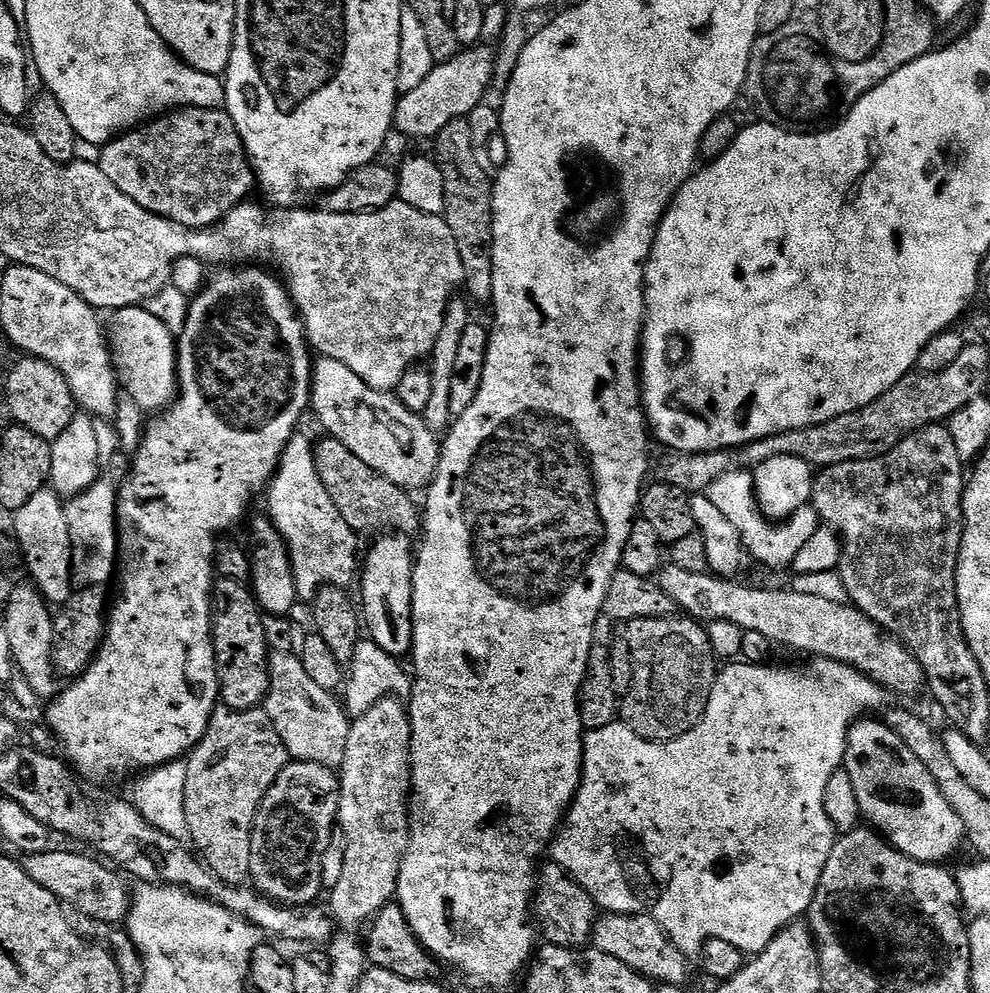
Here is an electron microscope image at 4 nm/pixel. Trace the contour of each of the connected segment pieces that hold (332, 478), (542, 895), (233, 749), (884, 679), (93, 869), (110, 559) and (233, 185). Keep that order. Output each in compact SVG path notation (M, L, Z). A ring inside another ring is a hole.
M323 438L324 440L316 440L314 444L315 449L315 457L316 457L316 466L318 477L321 478L322 485L325 486L326 491L330 494L331 501L334 502L334 505L338 506L339 513L342 514L343 518L346 518L346 522L352 524L352 526L356 530L361 530L361 528L384 528L380 530L387 530L389 533L392 534L413 534L412 532L419 533L422 528L422 512L421 509L418 507L416 508L416 504L414 501L411 500L409 493L398 487L394 482L390 482L386 478L382 478L382 474L378 474L378 470L370 470L370 466L366 466L366 462L362 462L362 458L358 458L355 454L350 454L350 450L346 450L346 446L342 446L342 442L338 442L337 440L331 438Z
M551 862L539 869L534 897L534 920L538 932L547 943L563 948L583 948L593 939L598 909L594 898L562 866ZM545 936L545 937L544 937Z
M223 706L217 707L212 713L206 734L199 740L195 748L188 753L186 757L186 823L190 826L191 847L195 849L201 860L211 868L212 873L219 878L224 884L247 885L250 880L250 838L254 830L254 822L258 810L262 806L262 798L266 798L266 790L270 790L270 786L274 786L274 782L278 778L278 774L282 774L282 770L290 762L290 757L286 746L282 742L282 738L278 738L278 730L274 730L272 720L265 714L263 707L251 708L250 710L234 710Z
M671 563L661 567L658 573L660 588L670 594L681 613L693 620L709 622L722 619L744 631L766 634L773 645L785 644L800 652L813 652L811 655L816 658L848 664L879 682L892 694L916 692L925 687L924 667L912 656L911 650L887 635L883 628L851 603L829 602L826 598L795 590L779 592L776 588L747 588L736 582L708 572L690 574L690 570L682 570L682 566Z
M49 850L33 856L24 856L22 863L26 874L30 874L30 878L38 882L38 886L46 886L50 894L54 894L61 901L78 906L83 913L90 914L90 917L99 920L104 926L116 926L119 925L116 924L119 920L121 923L128 915L130 888L124 885L125 877L119 871L113 870L99 859L96 860L91 860L80 852Z
M97 478L88 489L71 497L64 505L66 526L70 526L70 542L72 543L72 583L76 588L86 586L107 585L108 579L115 577L118 572L118 553L120 537L118 535L118 488L114 483Z
M177 109L131 129L101 147L99 166L138 206L196 231L224 219L256 186L241 135L223 109Z

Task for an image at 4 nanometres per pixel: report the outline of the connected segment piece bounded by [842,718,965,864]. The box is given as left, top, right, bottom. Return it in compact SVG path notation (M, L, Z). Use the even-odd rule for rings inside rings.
M860 718L853 723L848 731L848 753L844 756L843 767L854 782L854 794L858 794L860 815L879 835L883 836L893 848L902 854L922 860L926 864L943 861L943 856L952 856L965 839L964 828L960 824L958 814L942 798L942 790L930 778L930 770L918 762L918 758L910 751L910 746L890 730L883 719Z

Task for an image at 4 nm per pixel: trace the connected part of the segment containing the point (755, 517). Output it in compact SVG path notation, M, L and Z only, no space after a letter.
M746 470L732 471L718 478L718 481L708 488L706 498L733 521L740 532L745 551L772 570L789 569L795 555L810 542L810 538L822 524L819 511L810 504L805 505L785 522L770 521L756 498L755 475Z

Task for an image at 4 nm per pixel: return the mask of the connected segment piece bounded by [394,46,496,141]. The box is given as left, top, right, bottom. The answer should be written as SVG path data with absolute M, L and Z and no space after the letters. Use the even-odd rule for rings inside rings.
M488 46L465 47L452 60L436 64L414 90L403 93L396 102L394 128L412 140L431 141L450 122L467 118L479 104L485 103L492 75L496 72L496 56Z

